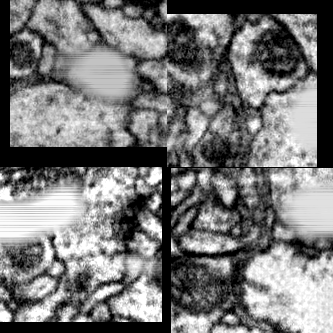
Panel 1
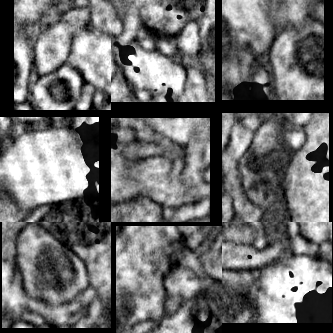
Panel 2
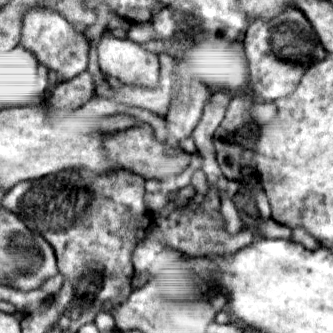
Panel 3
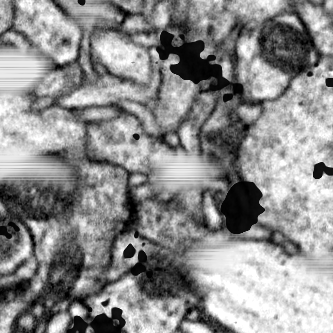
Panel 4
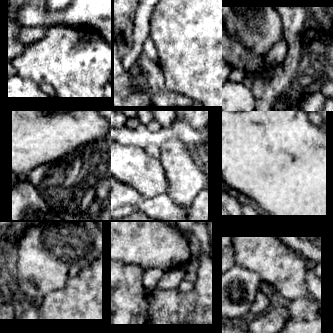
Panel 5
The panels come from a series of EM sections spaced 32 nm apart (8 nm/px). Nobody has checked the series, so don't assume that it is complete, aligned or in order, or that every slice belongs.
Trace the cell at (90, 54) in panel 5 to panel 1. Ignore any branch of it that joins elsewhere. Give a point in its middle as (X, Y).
(189, 297)

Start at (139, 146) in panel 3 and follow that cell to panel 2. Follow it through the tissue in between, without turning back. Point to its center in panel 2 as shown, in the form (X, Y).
(158, 181)

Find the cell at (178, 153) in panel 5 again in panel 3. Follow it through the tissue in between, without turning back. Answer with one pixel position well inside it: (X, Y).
(184, 115)

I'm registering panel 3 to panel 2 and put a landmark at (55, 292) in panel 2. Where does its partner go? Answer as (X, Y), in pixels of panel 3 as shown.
(26, 279)

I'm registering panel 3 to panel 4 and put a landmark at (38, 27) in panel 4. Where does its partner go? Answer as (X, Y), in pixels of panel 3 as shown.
(45, 41)

